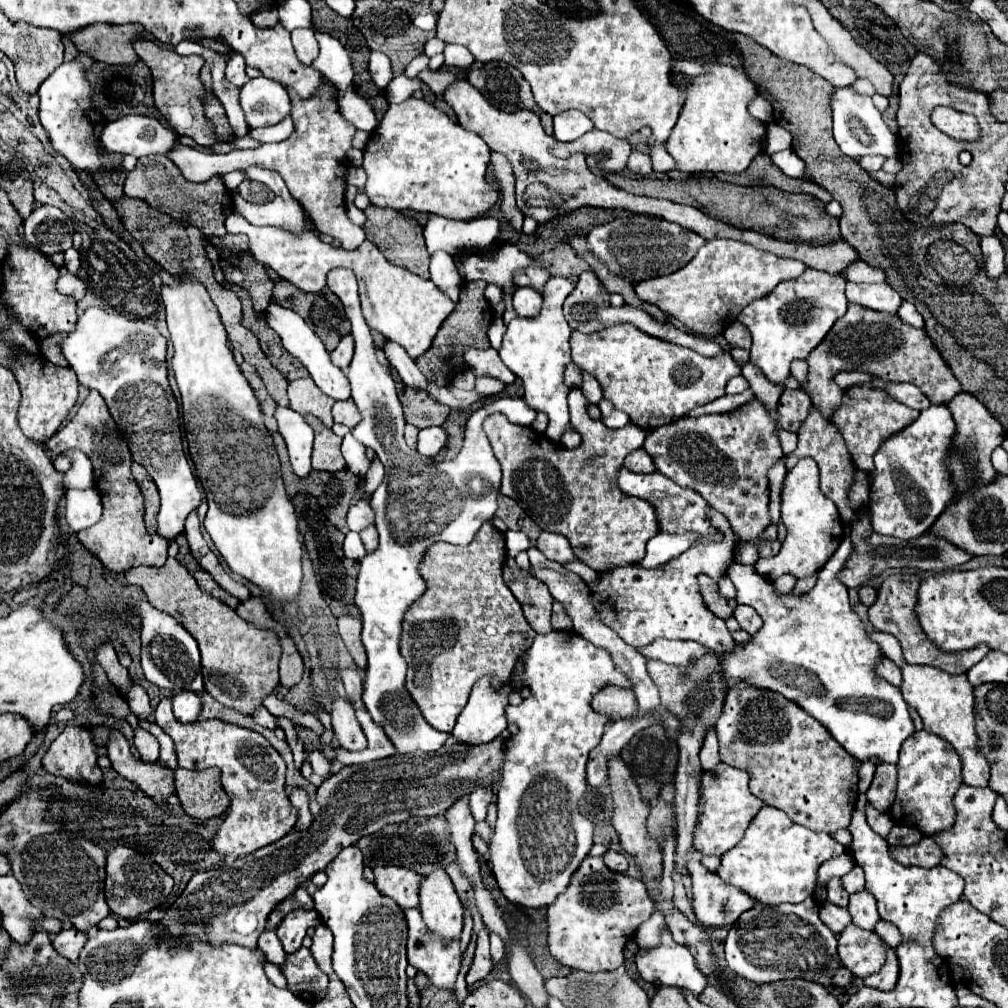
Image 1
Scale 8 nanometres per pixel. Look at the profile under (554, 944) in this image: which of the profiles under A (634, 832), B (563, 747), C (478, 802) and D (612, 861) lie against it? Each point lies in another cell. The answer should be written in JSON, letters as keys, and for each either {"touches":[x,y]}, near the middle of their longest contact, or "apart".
{"A":{"touches":[646,889]},"B":{"touches":[569,883]},"C":"apart","D":{"touches":[610,869]}}

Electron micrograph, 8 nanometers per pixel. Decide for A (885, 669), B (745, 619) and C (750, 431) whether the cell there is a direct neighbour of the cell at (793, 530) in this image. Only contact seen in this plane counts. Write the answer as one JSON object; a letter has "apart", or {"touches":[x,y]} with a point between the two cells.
{"A":"apart","B":"apart","C":{"touches":[773,555]}}

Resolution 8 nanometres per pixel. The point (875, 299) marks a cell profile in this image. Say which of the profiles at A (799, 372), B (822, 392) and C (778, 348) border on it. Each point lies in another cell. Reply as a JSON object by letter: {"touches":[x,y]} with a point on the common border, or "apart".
{"A":"apart","B":{"touches":[871,309]},"C":{"touches":[844,292]}}

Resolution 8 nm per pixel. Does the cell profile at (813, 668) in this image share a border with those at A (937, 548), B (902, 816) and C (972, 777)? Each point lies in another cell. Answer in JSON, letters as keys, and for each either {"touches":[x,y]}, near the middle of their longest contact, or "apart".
{"A":{"touches":[844,565]},"B":{"touches":[901,745]},"C":{"touches":[903,697]}}

